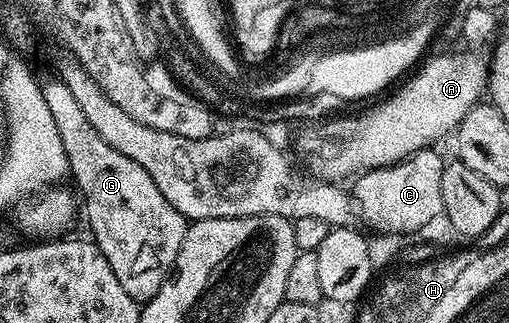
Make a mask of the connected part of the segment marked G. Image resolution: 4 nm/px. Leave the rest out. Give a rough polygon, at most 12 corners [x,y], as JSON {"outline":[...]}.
{"outline":[[58,79],[40,86],[91,240],[137,303],[189,222]]}

